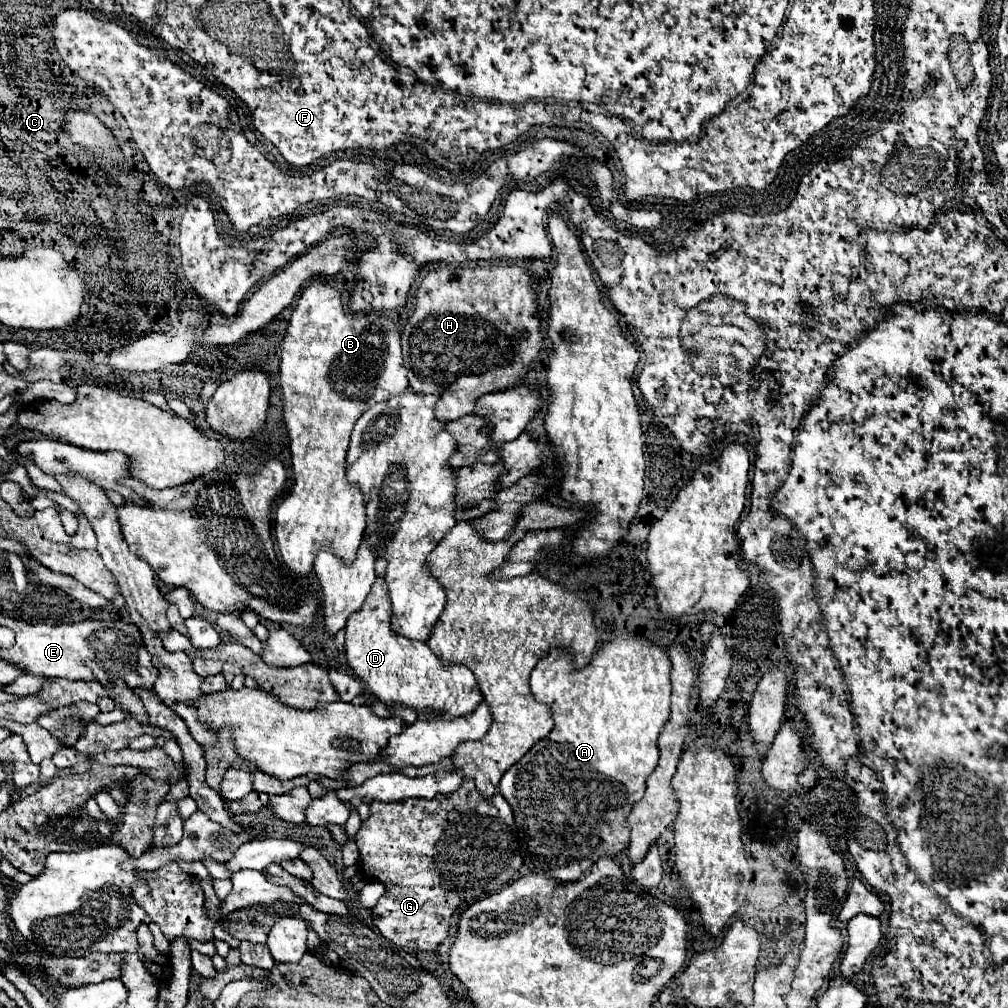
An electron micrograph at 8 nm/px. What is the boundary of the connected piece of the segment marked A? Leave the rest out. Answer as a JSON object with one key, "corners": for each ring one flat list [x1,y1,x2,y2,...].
{"corners":[[620,637,614,639,610,643,606,643,594,657,592,661,580,669,574,671,572,669,572,657,564,651,564,649,554,649,550,651,544,659,538,661,538,665,534,667,532,675,530,675,530,693,536,701,546,703,552,709,552,717,554,717,554,729,550,731,550,735,546,737,546,741,536,743,516,765,512,765,500,785,498,791,500,795,508,801,508,805,514,811,514,823,518,829,518,851,522,855,524,865,532,871,532,873,540,873,540,875,548,875,550,879,558,879,560,885,564,883,576,883,578,879,582,879,584,875,588,875,590,867,604,855,608,857,618,857,618,853,622,853,624,849,628,849,628,839,630,839,630,831,628,831,628,815,634,807,636,801,642,799,644,795,644,781,646,777,654,771,656,763,658,763,658,735,662,731,662,727,666,725,668,717,670,717,670,659,664,647,658,647,650,641,644,639,634,639,634,637]]}

